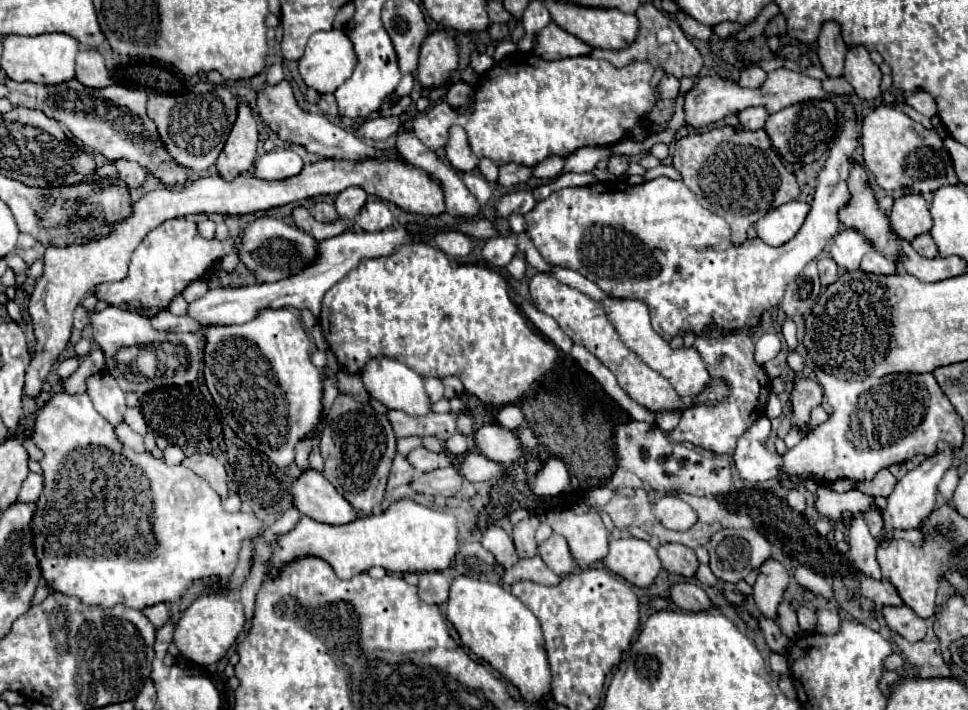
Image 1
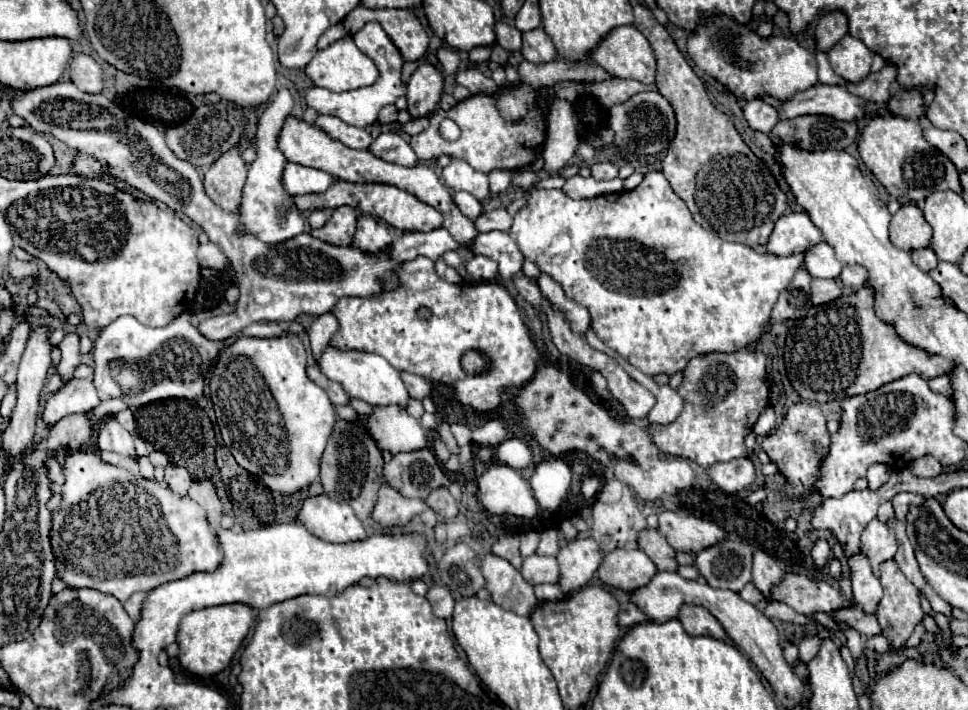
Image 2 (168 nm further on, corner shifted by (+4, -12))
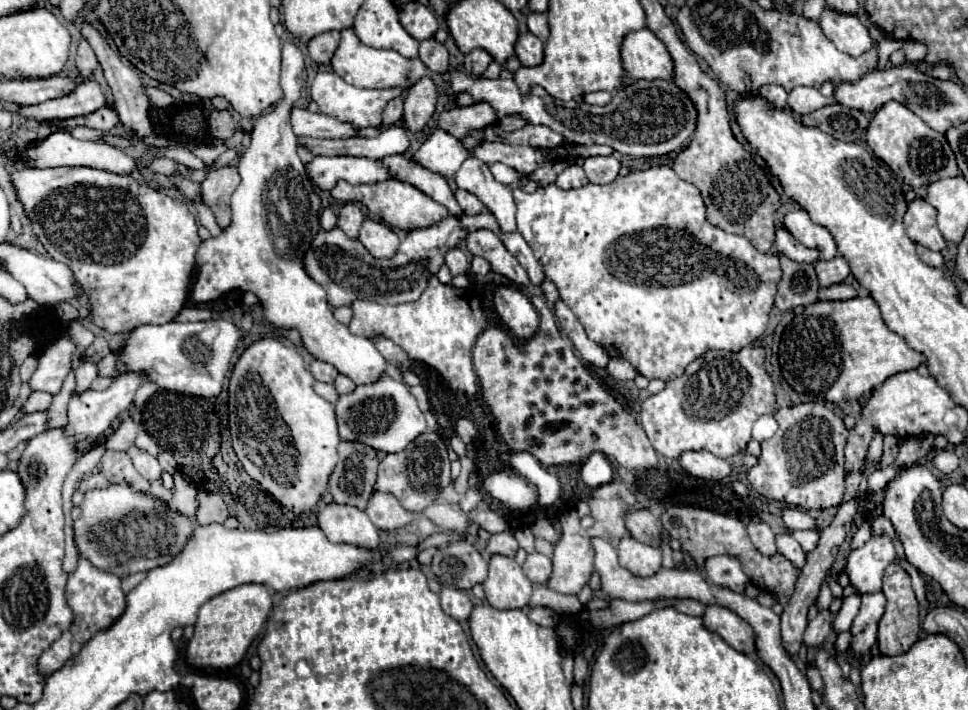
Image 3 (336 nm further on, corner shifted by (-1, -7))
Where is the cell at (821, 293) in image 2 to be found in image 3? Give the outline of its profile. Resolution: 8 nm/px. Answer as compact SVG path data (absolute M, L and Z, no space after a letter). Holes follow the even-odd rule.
M833 284L827 288L819 288L819 300L849 300L855 298L857 292L847 284Z

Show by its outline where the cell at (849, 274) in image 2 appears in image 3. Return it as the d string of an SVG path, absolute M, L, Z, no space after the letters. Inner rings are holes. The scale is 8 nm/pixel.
M837 256L837 258L827 260L827 262L823 262L823 260L817 262L815 272L817 272L821 286L831 286L831 284L843 282L849 276L851 268L849 268L849 262L843 256Z

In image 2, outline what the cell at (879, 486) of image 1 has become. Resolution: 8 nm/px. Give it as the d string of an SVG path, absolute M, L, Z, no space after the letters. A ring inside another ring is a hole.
M874 463L872 467L868 467L866 479L868 479L868 487L870 487L870 489L882 487L882 485L888 481L888 477L890 477L888 465L884 465L884 463Z

